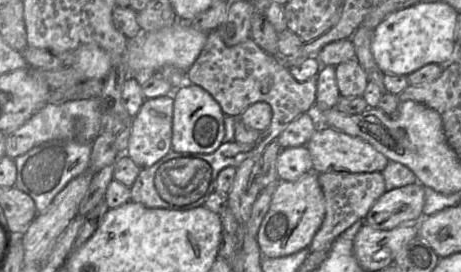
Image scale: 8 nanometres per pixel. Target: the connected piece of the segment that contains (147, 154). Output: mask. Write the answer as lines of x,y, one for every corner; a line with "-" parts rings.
173,93
149,98
131,121
125,154
140,168
154,165
172,151

